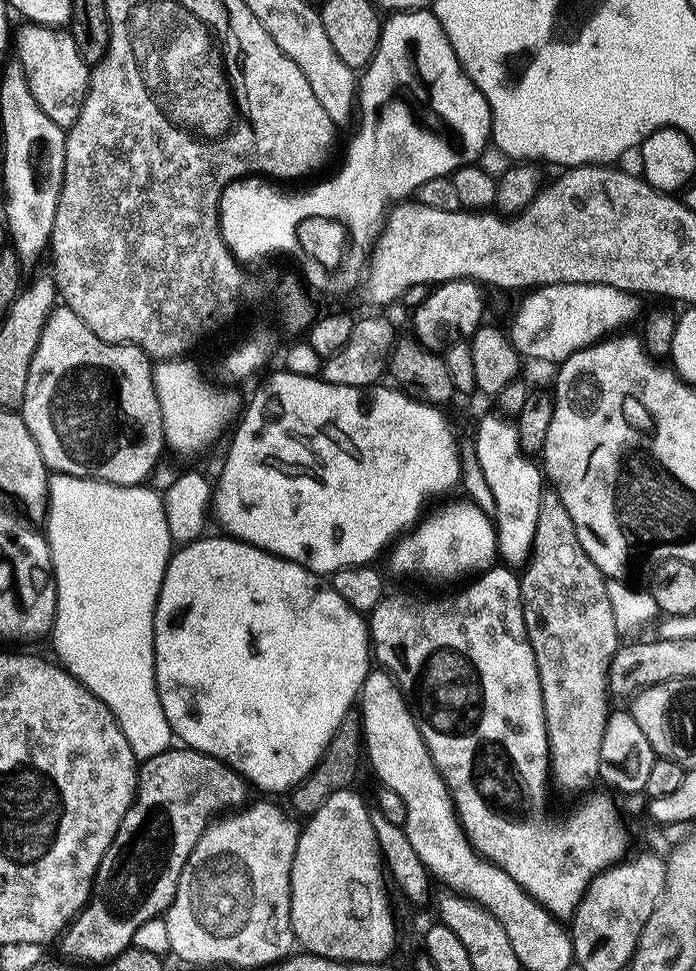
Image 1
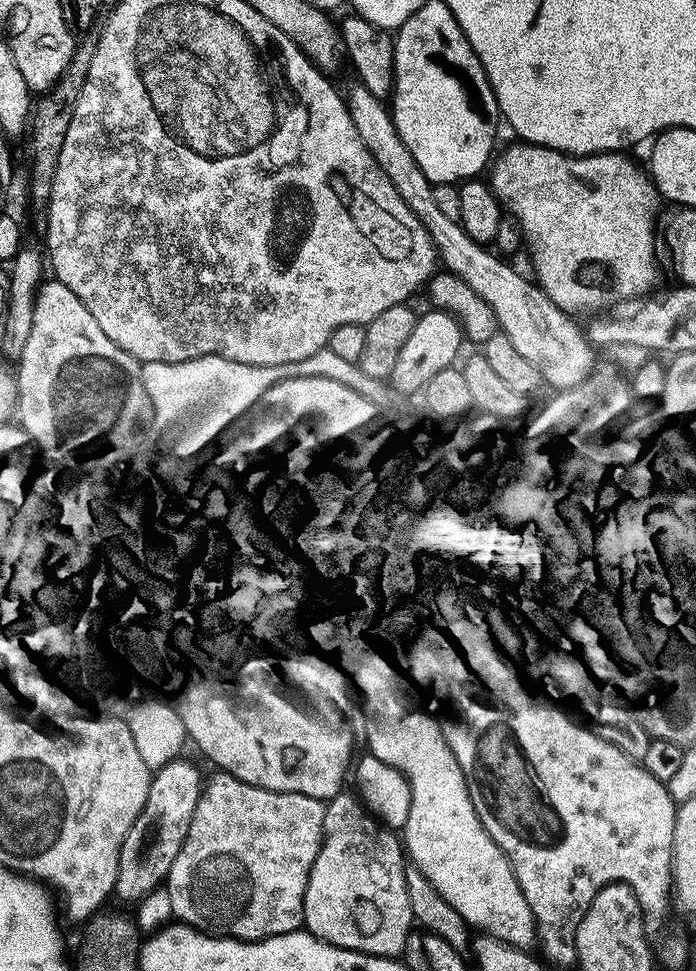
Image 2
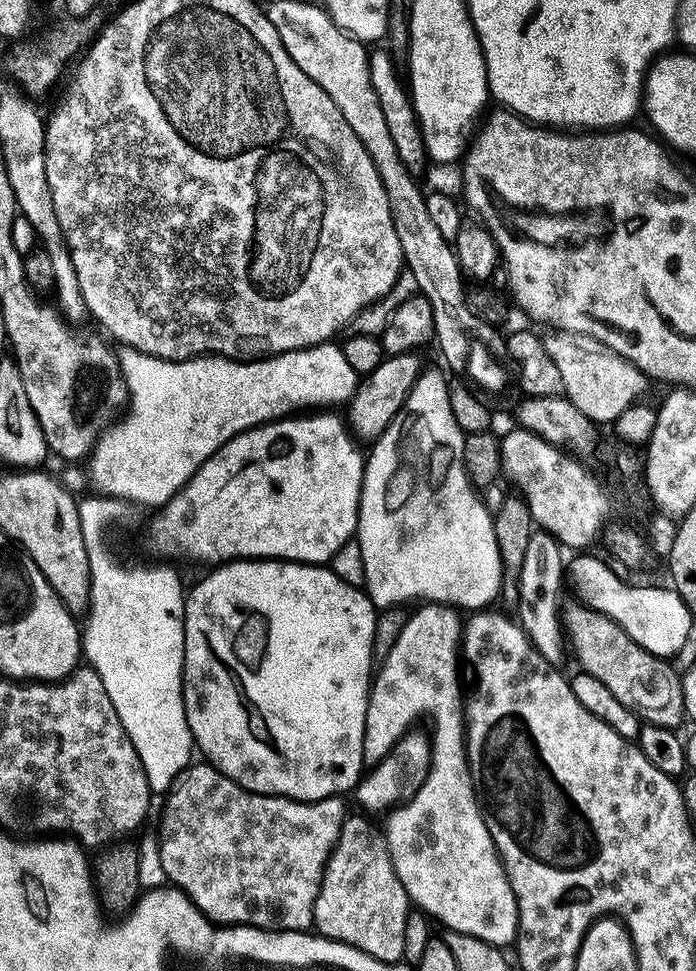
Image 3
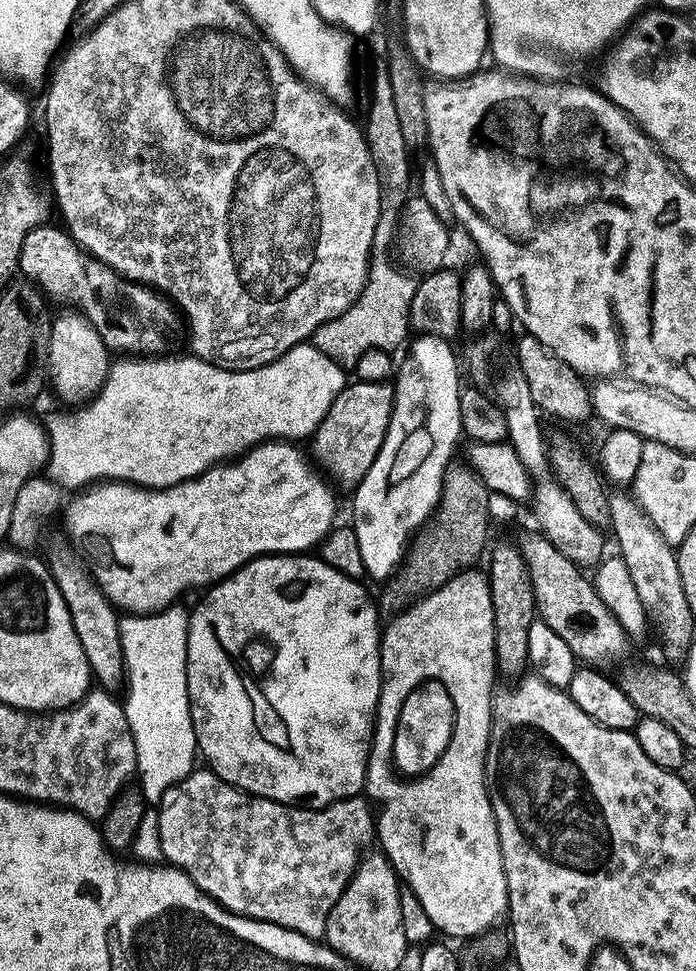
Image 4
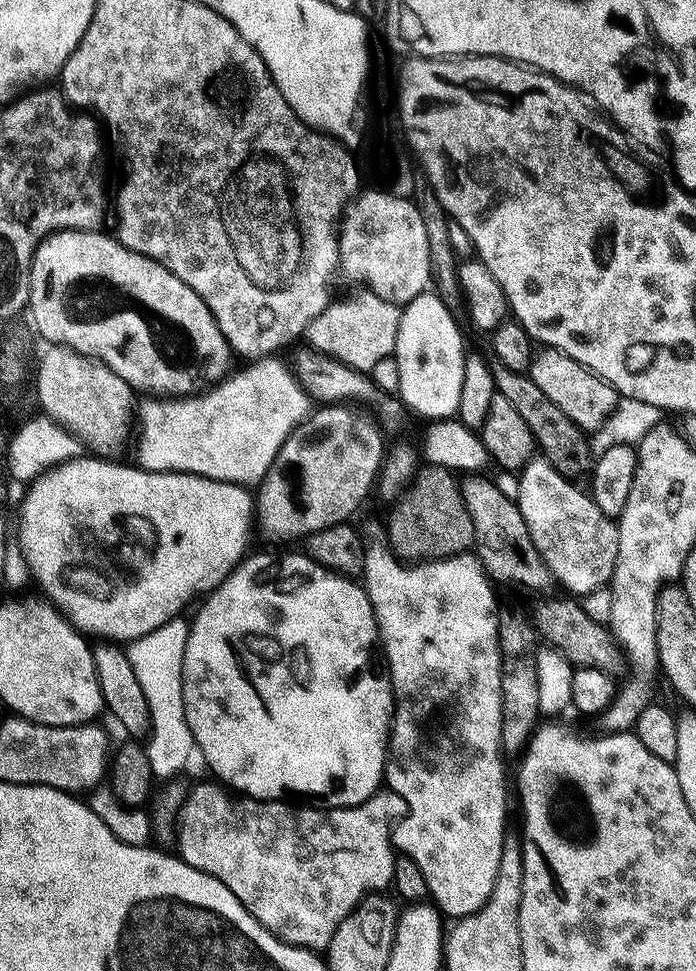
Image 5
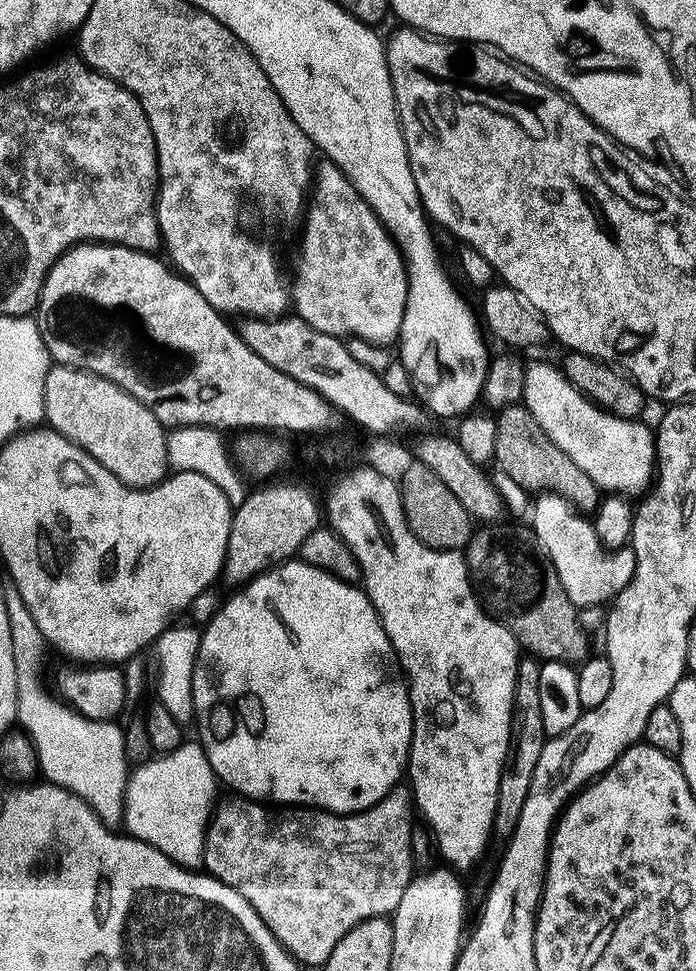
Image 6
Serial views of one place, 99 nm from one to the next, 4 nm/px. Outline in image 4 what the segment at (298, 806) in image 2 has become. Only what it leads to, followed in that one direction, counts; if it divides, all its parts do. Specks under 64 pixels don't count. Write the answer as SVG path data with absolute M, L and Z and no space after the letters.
M197 770L187 776L172 788L166 800L158 813L164 859L171 867L185 872L200 892L218 901L227 912L282 926L317 942L327 937L330 914L360 867L367 844L371 840L373 843L378 832L378 820L367 799L344 800L318 809L279 804L238 790L210 770Z

